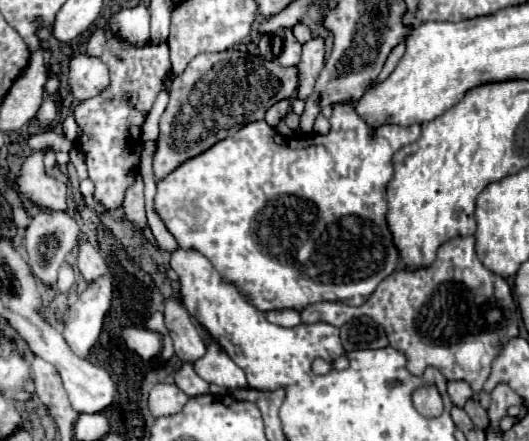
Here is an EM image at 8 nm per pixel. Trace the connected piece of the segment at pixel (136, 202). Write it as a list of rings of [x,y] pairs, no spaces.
[[[139,177],[135,185],[131,185],[131,189],[125,195],[125,203],[123,203],[123,211],[125,217],[137,227],[137,229],[145,229],[147,227],[147,217],[145,217],[145,201],[143,201],[143,179]]]

